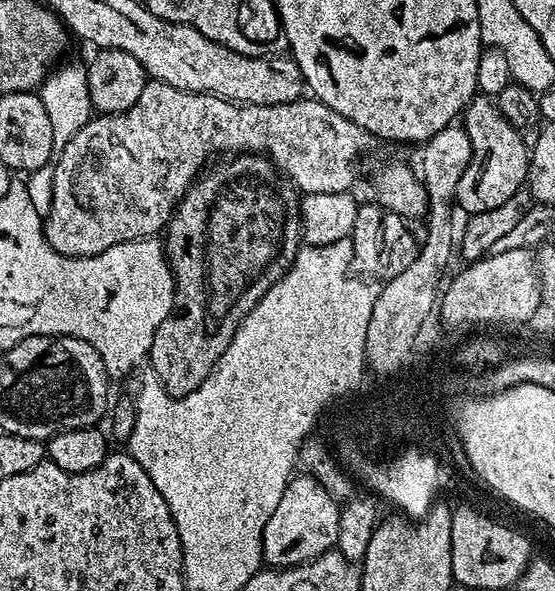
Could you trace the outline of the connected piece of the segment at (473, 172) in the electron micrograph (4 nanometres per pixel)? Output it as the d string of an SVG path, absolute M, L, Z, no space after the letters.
M483 94L475 95L470 105L466 107L464 113L464 127L471 139L472 154L471 161L468 162L467 169L460 177L459 185L456 186L454 200L457 207L463 208L466 214L483 212L484 210L496 210L496 206L504 206L504 202L508 202L508 198L512 198L518 192L523 191L524 185L527 183L530 174L530 153L528 140L526 140L521 131L501 113L497 103L491 97Z

